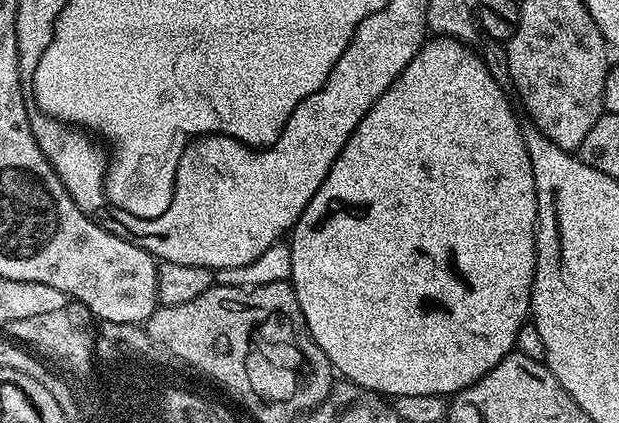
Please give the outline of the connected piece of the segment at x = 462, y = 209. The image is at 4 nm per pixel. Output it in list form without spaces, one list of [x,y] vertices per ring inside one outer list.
[[[431,38],[419,49],[418,54],[405,66],[405,70],[396,80],[377,98],[377,102],[363,116],[363,121],[355,127],[353,134],[347,139],[347,144],[343,147],[343,153],[333,162],[325,182],[313,194],[309,206],[301,214],[301,218],[295,223],[295,227],[289,233],[289,247],[291,250],[292,270],[289,283],[295,292],[297,302],[301,306],[301,314],[307,323],[307,331],[310,339],[314,340],[315,345],[329,357],[332,369],[340,377],[346,378],[362,388],[367,388],[384,398],[394,398],[396,396],[420,396],[429,394],[430,396],[442,396],[451,398],[454,392],[466,393],[472,384],[475,384],[497,362],[509,355],[516,347],[515,339],[519,336],[519,331],[523,328],[523,323],[528,323],[531,310],[531,283],[535,277],[535,229],[537,221],[535,219],[535,179],[533,178],[533,166],[529,162],[527,147],[523,141],[521,131],[521,120],[515,117],[515,112],[511,109],[511,104],[507,101],[507,96],[503,93],[503,88],[491,77],[489,69],[483,65],[483,60],[475,52],[470,52],[468,45],[462,40],[448,40],[446,38]]]

